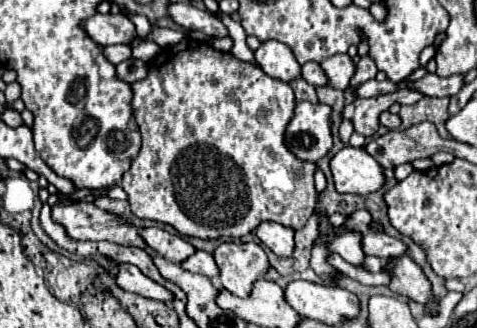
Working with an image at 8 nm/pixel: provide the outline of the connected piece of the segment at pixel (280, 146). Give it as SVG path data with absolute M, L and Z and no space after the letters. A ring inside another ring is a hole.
M183 39L175 47L163 49L147 65L149 75L133 83L131 103L143 145L121 181L123 191L129 195L133 215L167 223L185 237L211 241L219 237L243 237L253 233L263 221L303 229L317 205L313 181L317 165L291 155L283 139L297 103L293 89L279 79L271 79L259 67L193 39ZM271 203L283 205L283 211L273 213L269 209Z

